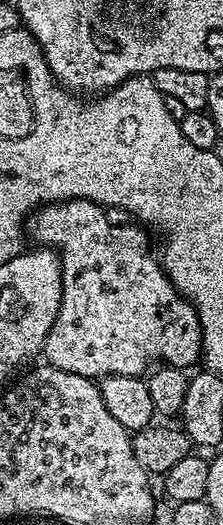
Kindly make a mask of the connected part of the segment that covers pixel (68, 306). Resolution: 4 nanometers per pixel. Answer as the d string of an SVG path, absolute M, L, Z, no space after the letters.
M73 197L71 201L42 205L27 219L27 236L31 240L33 237L37 246L55 249L62 267L62 303L54 327L50 327L50 335L46 335L43 360L58 371L93 379L110 375L144 377L159 365L187 370L188 365L201 360L204 351L196 308L176 292L172 280L164 274L161 258L152 254L145 230L136 223L115 225L107 215L105 206Z

